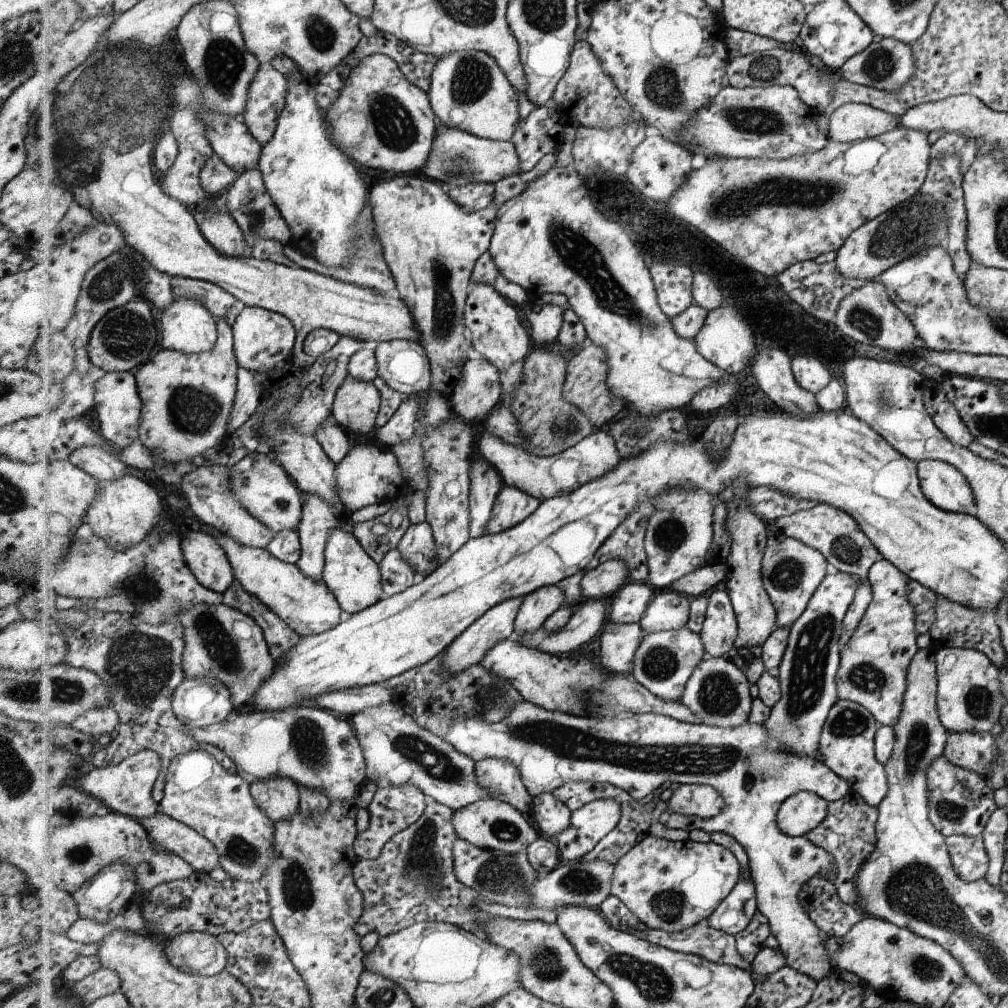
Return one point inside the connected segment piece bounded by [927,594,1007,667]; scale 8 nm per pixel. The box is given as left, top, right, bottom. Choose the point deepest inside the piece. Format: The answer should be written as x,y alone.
955,625

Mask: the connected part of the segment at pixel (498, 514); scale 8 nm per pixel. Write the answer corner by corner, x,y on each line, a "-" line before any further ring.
505,484
497,497
491,521
487,524
487,535
501,534
519,526
539,508
540,503
532,494

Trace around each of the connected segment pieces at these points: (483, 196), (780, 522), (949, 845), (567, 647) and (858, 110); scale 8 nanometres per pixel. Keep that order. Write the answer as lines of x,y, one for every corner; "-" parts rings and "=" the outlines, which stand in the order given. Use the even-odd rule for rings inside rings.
471,183
467,186
452,186
448,193
465,212
471,214
486,209
493,202
497,187
494,183
=
817,503
813,508
803,509
776,520
776,527
809,546
820,550
831,564
832,570
868,578
870,570
881,558
880,550
869,540
860,523
852,515
831,504
=
951,835
944,838
951,868
965,882
981,880
988,872
988,852
984,848
981,835
973,837
=
603,599
582,600
575,614
567,626
559,632
547,632
544,626
539,630
515,635
514,639
519,641
521,646
533,650
540,650
545,654
567,654
579,644
587,646
589,640
599,636
605,627
605,616
607,616
607,606
=
849,102
837,108
829,120
830,141
852,143
877,138
897,127
898,117
861,102

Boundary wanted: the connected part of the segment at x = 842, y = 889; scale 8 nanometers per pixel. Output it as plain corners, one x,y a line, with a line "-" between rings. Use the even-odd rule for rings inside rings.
851,790
847,797
835,802
828,802
827,818
815,830
811,830
806,837
833,854
838,870
835,878
835,886
841,900
847,904
859,903
859,892
855,884
855,876
861,870
861,866
875,852
878,836
877,821
879,818
878,807
871,806
856,790

